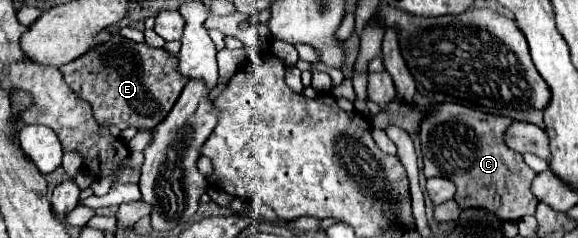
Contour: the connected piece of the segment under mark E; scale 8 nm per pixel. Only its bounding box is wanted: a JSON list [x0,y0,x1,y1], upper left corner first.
[61,35,187,129]

